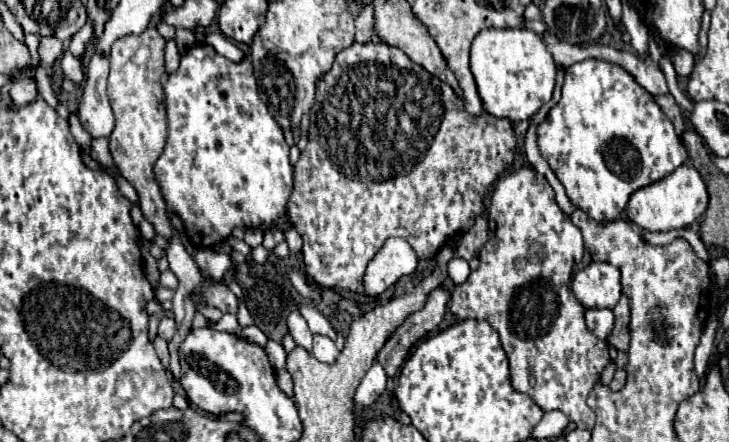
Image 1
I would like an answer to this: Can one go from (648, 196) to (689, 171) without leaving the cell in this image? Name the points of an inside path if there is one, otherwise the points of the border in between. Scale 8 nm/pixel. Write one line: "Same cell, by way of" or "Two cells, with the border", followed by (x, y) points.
Same cell, by way of (663, 200), (672, 190)

